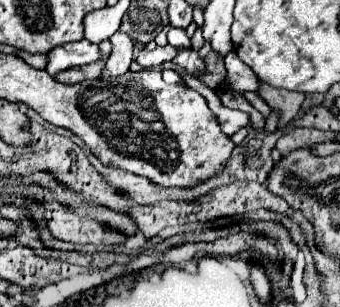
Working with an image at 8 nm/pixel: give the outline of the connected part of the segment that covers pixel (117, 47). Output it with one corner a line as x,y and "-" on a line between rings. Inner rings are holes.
117,31
111,35
111,45
113,45
113,53
111,57
107,59
105,63
105,69
103,69
103,75
109,75
109,77
117,77
117,75
123,75
125,71
129,71
129,65
131,65
131,37
127,37
123,31

